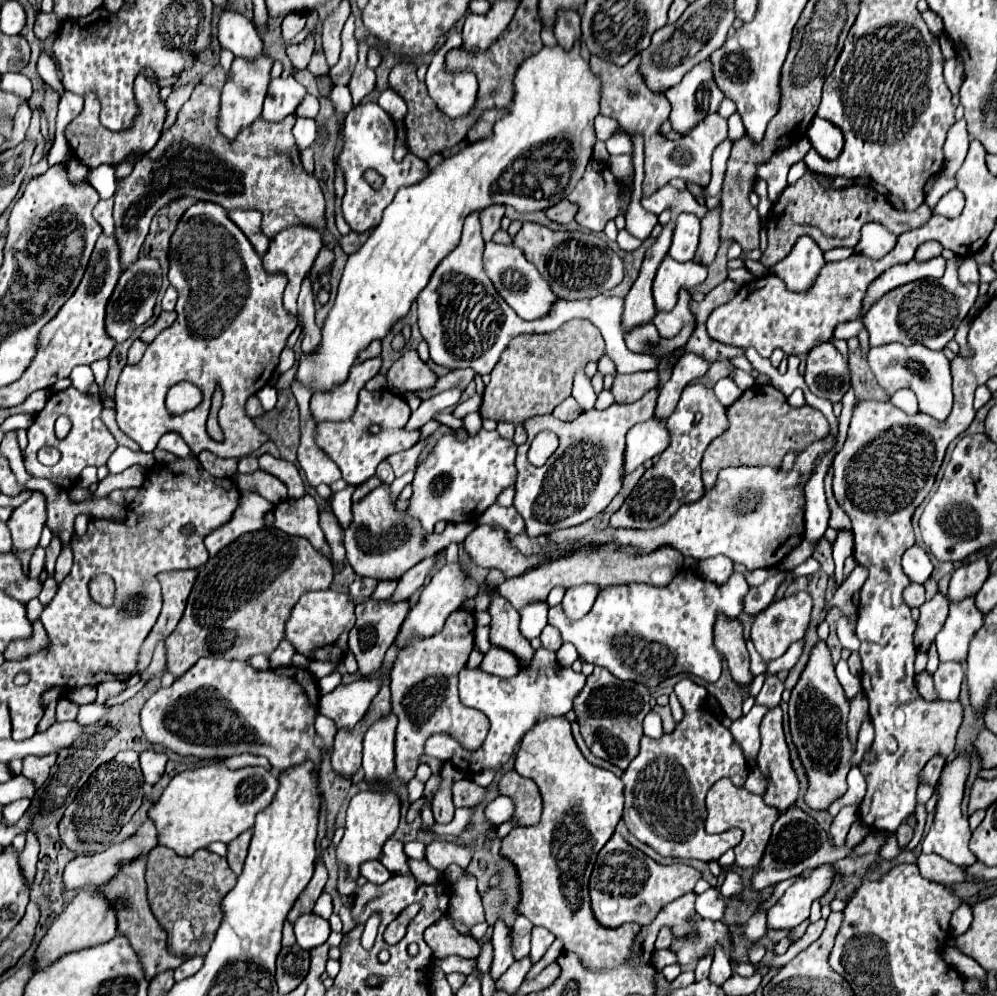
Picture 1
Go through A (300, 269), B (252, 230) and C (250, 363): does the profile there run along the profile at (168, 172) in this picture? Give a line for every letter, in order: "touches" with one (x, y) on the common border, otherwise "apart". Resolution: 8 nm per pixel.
A: touches (301, 224)
B: touches (260, 218)
C: touches (213, 203)

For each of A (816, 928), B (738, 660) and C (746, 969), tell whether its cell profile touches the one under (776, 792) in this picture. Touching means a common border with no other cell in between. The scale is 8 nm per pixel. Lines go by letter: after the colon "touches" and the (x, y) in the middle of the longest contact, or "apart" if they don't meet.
A: apart
B: apart
C: apart

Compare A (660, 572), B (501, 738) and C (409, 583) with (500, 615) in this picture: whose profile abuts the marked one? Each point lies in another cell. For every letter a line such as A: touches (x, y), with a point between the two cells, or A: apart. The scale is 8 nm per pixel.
A: touches (506, 599)
B: touches (531, 661)
C: apart

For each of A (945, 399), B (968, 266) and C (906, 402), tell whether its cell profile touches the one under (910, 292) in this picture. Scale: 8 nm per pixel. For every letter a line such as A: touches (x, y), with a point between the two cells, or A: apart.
A: touches (908, 345)
B: touches (957, 276)
C: apart

